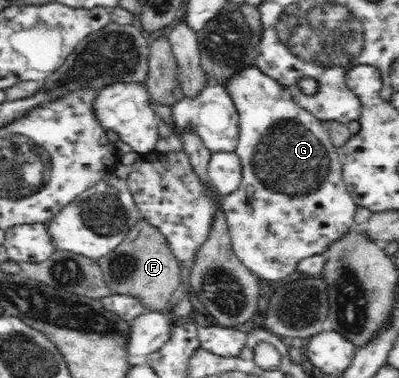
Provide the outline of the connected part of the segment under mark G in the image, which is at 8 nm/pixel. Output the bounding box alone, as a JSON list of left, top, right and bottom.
[223,66,356,283]

